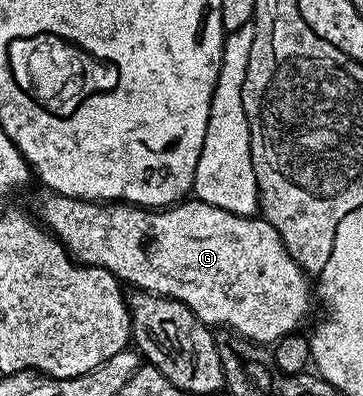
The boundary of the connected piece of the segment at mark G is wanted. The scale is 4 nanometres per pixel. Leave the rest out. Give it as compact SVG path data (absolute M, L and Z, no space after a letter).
M40 187L40 190L33 195L30 209L37 222L64 244L64 248L67 249L68 255L73 261L81 265L97 265L102 267L114 274L115 277L119 277L121 282L128 284L129 281L132 284L131 288L133 290L156 293L160 297L174 299L178 303L190 307L190 311L194 311L194 315L198 315L198 319L204 322L205 325L209 327L225 325L223 327L225 330L242 336L247 341L254 341L258 345L268 347L282 340L284 336L297 332L301 328L299 325L307 319L308 312L312 309L312 301L314 305L314 285L313 282L312 285L308 282L311 281L309 274L305 273L304 268L289 255L282 243L282 239L278 235L278 231L274 231L274 227L270 227L270 223L264 220L263 216L253 215L243 217L242 215L234 215L230 211L222 211L222 207L214 207L210 203L195 199L185 199L163 209L141 209L138 205L74 199L70 195L55 193L53 189L47 187Z

